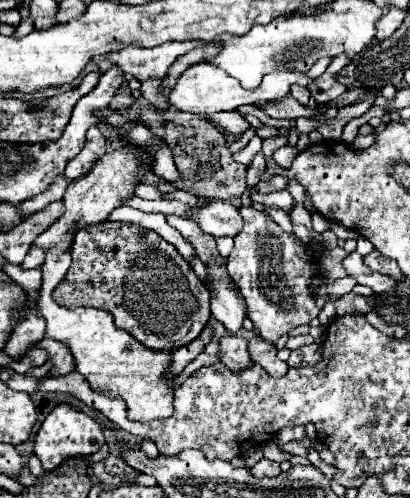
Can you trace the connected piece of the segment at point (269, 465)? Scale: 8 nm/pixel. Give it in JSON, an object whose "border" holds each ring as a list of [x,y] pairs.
{"border":[[[261,458],[253,468],[251,468],[251,474],[263,478],[263,476],[279,476],[281,474],[281,468],[277,462],[271,462],[267,458]]]}

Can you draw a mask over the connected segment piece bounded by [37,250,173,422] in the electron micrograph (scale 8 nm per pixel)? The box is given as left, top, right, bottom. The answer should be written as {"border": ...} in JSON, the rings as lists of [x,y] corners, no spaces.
{"border":[[[49,252],[41,266],[41,296],[37,302],[39,314],[47,322],[45,338],[63,342],[75,360],[75,370],[89,382],[93,390],[115,394],[127,402],[127,416],[135,422],[149,422],[167,418],[173,414],[173,392],[169,390],[171,380],[163,380],[163,372],[171,362],[169,352],[155,352],[141,346],[129,332],[119,330],[113,324],[113,316],[99,308],[63,308],[55,304],[52,292],[65,276],[71,264],[69,252]]]}

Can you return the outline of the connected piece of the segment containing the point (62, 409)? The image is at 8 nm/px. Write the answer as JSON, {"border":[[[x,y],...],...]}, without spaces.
{"border":[[[57,404],[49,416],[43,420],[37,436],[35,436],[35,456],[41,460],[43,470],[49,472],[57,468],[67,456],[89,456],[101,448],[105,442],[101,426],[89,418],[87,414],[71,408],[69,404]]]}

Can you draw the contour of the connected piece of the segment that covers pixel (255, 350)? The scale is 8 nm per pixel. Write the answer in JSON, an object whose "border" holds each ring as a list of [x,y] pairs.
{"border":[[[253,336],[251,340],[249,340],[249,354],[251,354],[251,360],[255,362],[255,364],[259,364],[269,376],[273,376],[273,378],[279,378],[279,376],[283,376],[285,372],[287,372],[287,362],[281,362],[279,358],[277,358],[277,348],[273,346],[273,344],[269,344],[269,342],[265,342],[263,338],[259,338],[259,336]]]}

